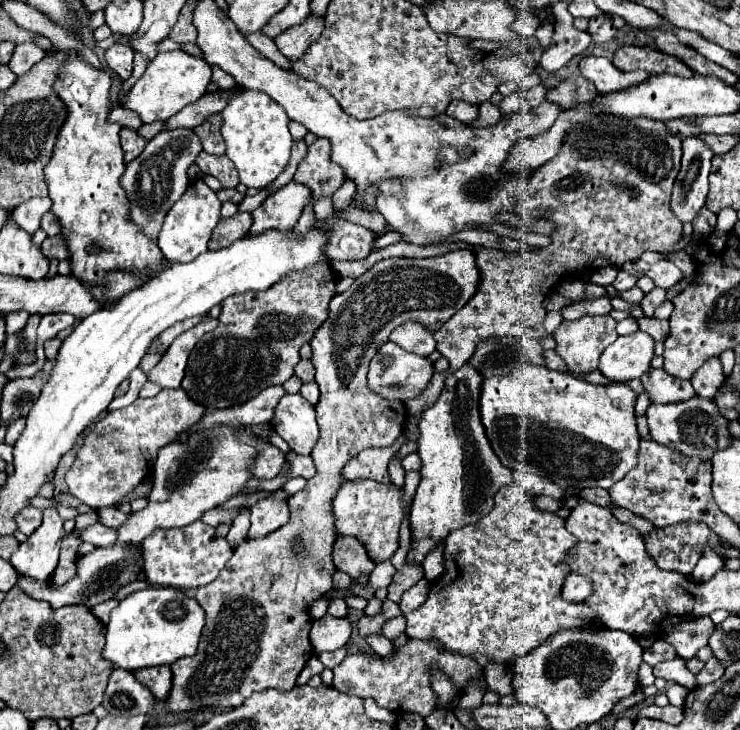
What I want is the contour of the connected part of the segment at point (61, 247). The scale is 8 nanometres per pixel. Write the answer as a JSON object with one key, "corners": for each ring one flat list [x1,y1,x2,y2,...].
{"corners":[[54,236,54,238,46,238,42,244,42,254,46,254,48,260,68,260,68,248,62,242,62,236]]}

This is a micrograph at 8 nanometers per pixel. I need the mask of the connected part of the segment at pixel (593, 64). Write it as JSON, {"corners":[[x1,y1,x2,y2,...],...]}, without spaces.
{"corners":[[588,56,580,62,580,72,584,78,588,78,602,94,608,92,618,92,626,90,630,86,638,86,640,82,652,78,652,74,644,70,634,70,634,72,622,72,612,66,610,60,598,58,598,56]]}

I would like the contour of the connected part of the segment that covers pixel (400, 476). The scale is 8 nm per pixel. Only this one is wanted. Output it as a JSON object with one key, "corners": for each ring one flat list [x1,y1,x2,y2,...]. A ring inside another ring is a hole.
{"corners":[[394,455,388,466,391,482,396,486,401,487,404,484,405,479,405,470,401,467,401,460]]}

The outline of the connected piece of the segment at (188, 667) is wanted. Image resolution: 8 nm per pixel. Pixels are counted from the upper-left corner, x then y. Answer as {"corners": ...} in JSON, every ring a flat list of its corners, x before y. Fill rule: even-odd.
{"corners":[[456,250,456,252,444,254,444,256,426,258,426,260,414,260,414,258,388,258,388,260,382,260,382,262,378,262,378,264,374,264,372,270,368,270,366,274,362,274,360,278,356,278,354,284,352,284,346,292,336,294,336,296,332,298,328,320,320,326,320,330,314,334,314,338,312,338,312,342,310,342,312,352,314,352,312,364,314,364,314,368,316,368,316,382,318,382,318,386,320,386,320,402,318,402,318,406,316,406,316,416,318,416,318,426,320,426,320,438,318,438,318,442,316,442,316,446,314,446,314,450,312,450,312,458,314,458,314,462,316,462,318,474,308,480,308,484,306,484,304,490,300,490,298,494,290,496,290,520,288,520,286,526,282,526,280,530,274,530,272,534,268,534,268,536,264,536,264,538,258,538,258,540,246,538,246,540,234,550,234,554,232,554,232,558,228,560,226,568,220,572,220,576,218,576,214,582,210,582,210,584,206,584,206,586,200,586,200,588,194,588,194,590,186,590,186,594,188,594,190,598,196,598,196,600,200,602,200,606,204,608,204,612,206,612,206,628,204,628,204,632,202,632,198,652,196,652,194,656,190,656,190,658,180,658,178,662,172,664,172,674,174,674,174,678,172,678,172,690,170,690,170,694,168,694,168,698,166,698,164,708,162,708,158,714,184,714,184,712,212,712,212,714,216,714,216,712,222,712,222,710,238,708,238,706,240,706,246,698,250,698,250,694,254,694,254,692,262,692,262,690,270,690,270,688,288,692,288,690,294,688,294,682,296,682,300,670,306,666,306,662,308,662,308,660,312,658,312,654,314,654,314,648,312,648,310,642,308,642,308,634,310,634,310,626,312,626,312,620,310,620,310,614,308,614,308,606,310,606,316,598,324,596,324,594,332,588,332,576,334,576,334,572,336,572,336,568,334,568,334,564,332,564,332,548,334,548,334,542,336,542,336,528,334,528,334,516,332,516,332,512,330,512,330,510,332,510,330,504,332,504,332,500,334,500,334,496,336,496,340,484,344,482,344,478,340,476,340,470,342,470,342,466,344,466,350,458,354,458,358,452,362,452,362,450,366,450,366,448,370,448,370,446,392,446,392,444,396,442,396,438,402,434,404,424,406,424,406,404,404,404,404,402,388,402,388,400,384,400,380,394,374,394,374,392,366,386,368,364,370,364,370,360,374,358,374,354,378,352,378,348,388,342,388,336,390,336,390,332,392,332,396,326,400,326,400,324,404,324,404,322,418,322,418,324,422,324,426,330,436,332,454,312,458,312,458,310,476,294,478,284,480,284,480,270,478,270,478,266,476,266,474,254,472,254,470,250],[298,534,306,540,306,542,304,542,306,548,304,548,302,554,296,554,296,552,292,550,292,542,296,540]]}

